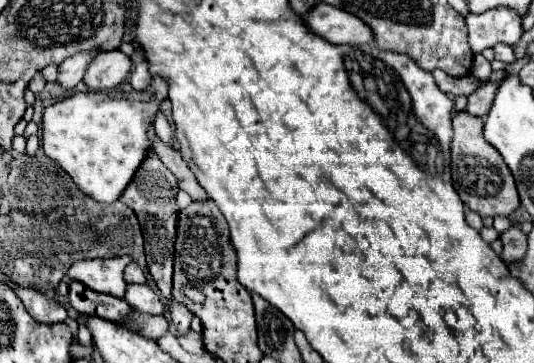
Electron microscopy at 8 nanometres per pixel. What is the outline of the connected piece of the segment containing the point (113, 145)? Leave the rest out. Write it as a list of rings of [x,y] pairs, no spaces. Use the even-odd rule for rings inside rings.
[[[156,75],[152,79],[149,87],[155,92],[133,90],[119,96],[107,91],[75,92],[43,110],[41,146],[45,154],[95,200],[115,202],[143,162],[145,150],[151,148],[147,124],[155,118],[161,100],[167,98],[164,78]]]

